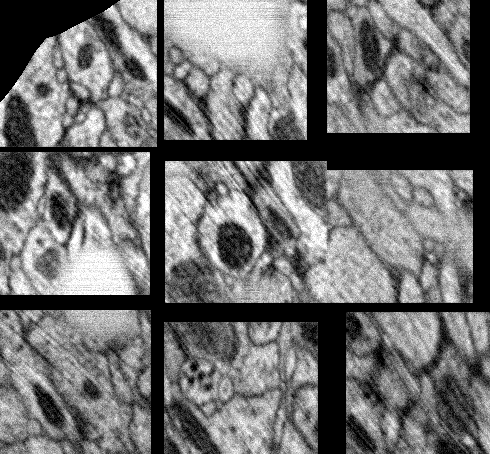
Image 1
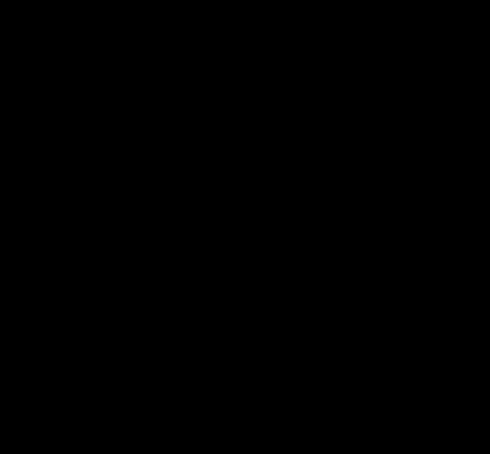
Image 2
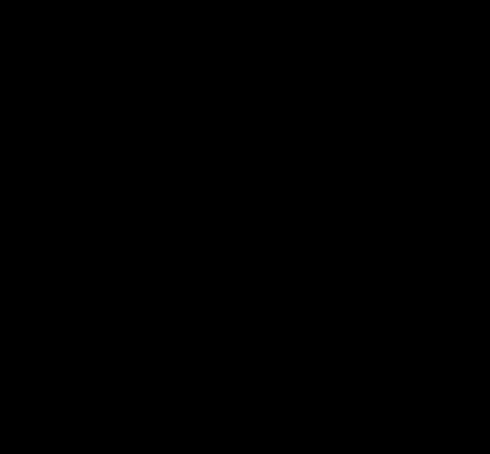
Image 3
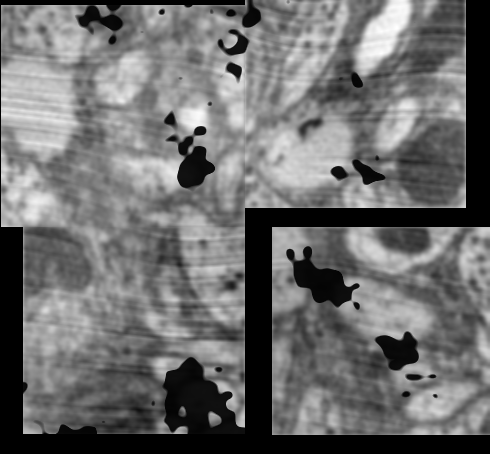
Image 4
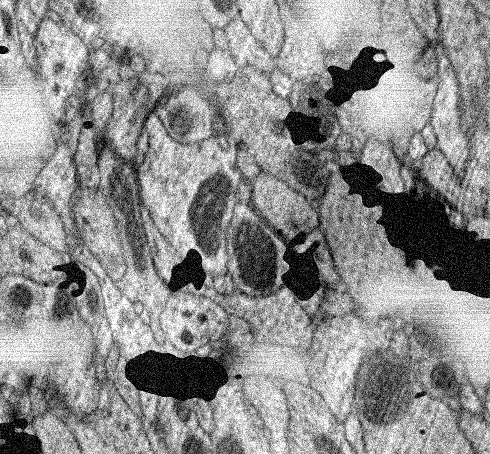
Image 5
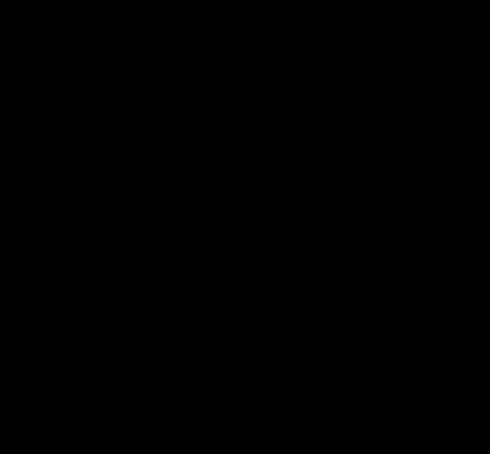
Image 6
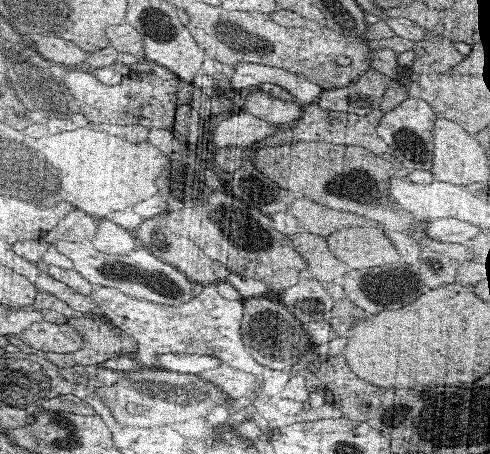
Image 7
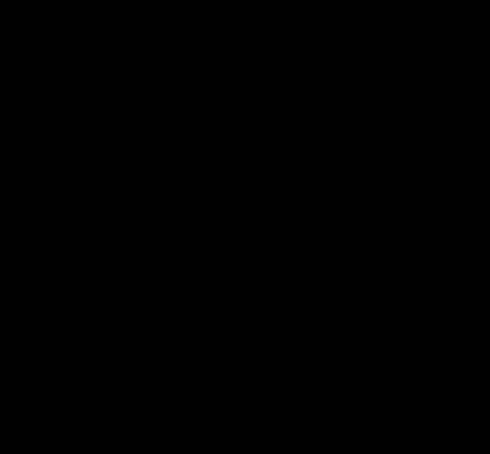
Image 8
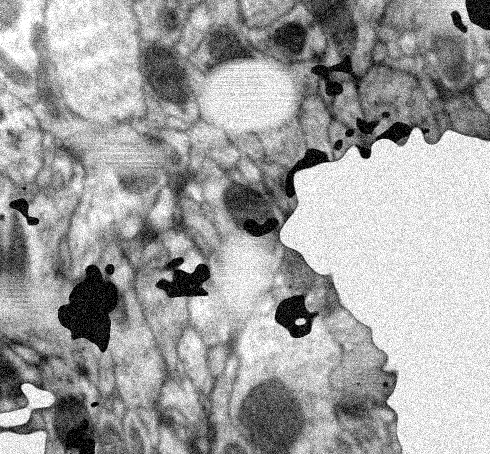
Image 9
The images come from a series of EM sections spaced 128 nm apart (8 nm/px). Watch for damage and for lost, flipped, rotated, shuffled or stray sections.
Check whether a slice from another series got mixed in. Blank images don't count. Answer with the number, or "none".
4

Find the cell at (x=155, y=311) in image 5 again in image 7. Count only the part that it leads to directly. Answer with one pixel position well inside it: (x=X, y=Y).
(x=166, y=397)

